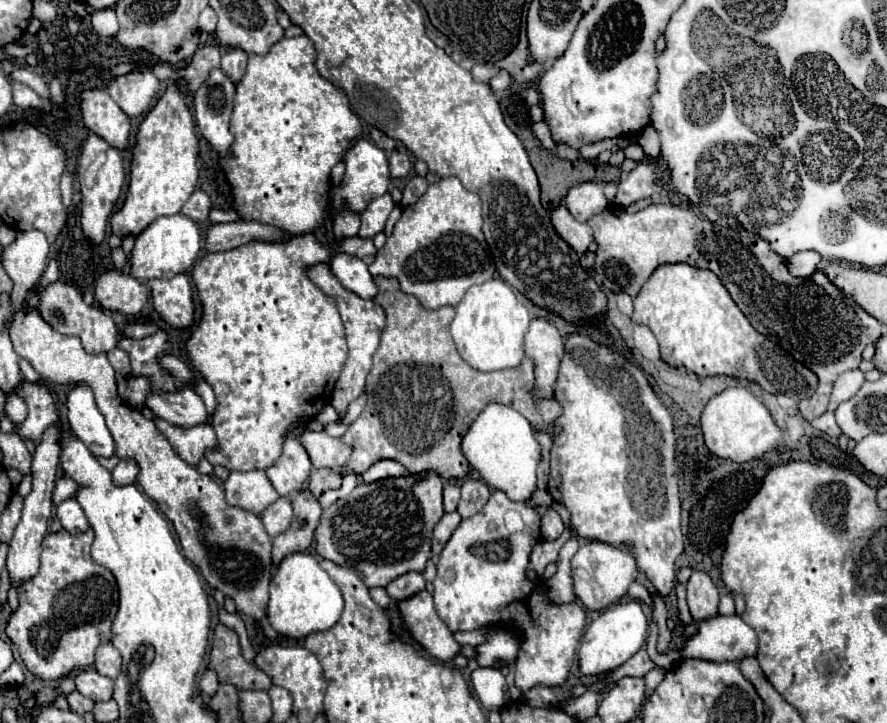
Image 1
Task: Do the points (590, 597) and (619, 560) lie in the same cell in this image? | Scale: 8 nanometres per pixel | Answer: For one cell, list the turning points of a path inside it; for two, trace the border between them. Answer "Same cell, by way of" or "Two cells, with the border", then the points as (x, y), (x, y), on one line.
Same cell, by way of (591, 601), (602, 601)

